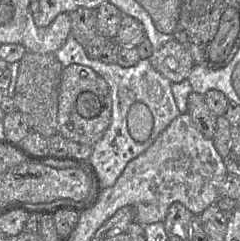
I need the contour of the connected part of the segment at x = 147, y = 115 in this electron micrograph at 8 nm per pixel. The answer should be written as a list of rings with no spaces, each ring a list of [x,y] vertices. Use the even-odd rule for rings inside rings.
[[[72,34],[69,35],[64,45],[55,52],[55,55],[63,67],[70,64],[80,64],[93,69],[107,82],[110,88],[112,97],[111,123],[103,137],[92,146],[92,154],[89,158],[99,175],[102,186],[104,188],[110,187],[117,181],[128,162],[146,151],[168,125],[181,114],[172,93],[172,82],[157,72],[149,59],[140,59],[132,67],[122,67],[117,63],[109,64],[99,59],[92,59]]]

